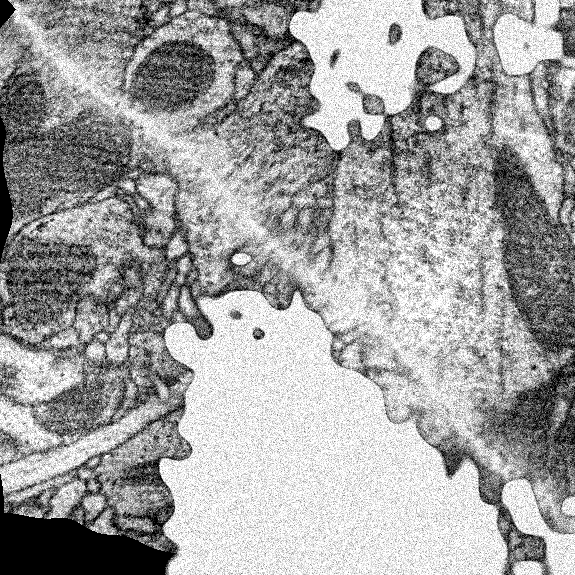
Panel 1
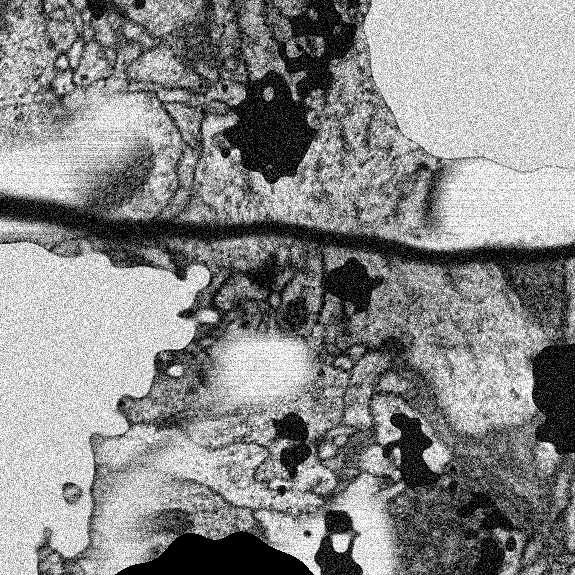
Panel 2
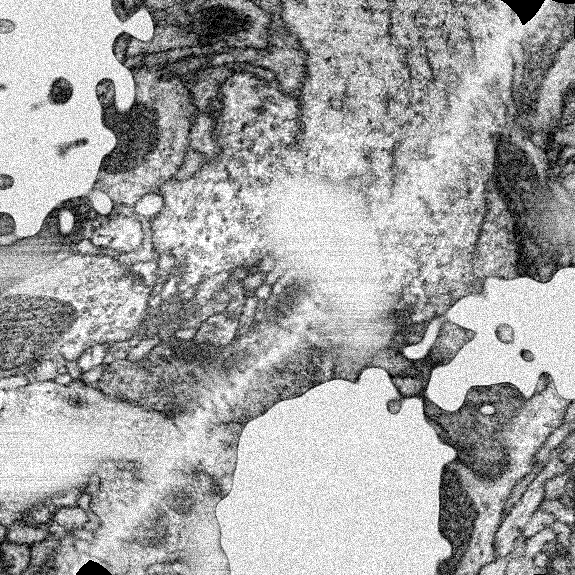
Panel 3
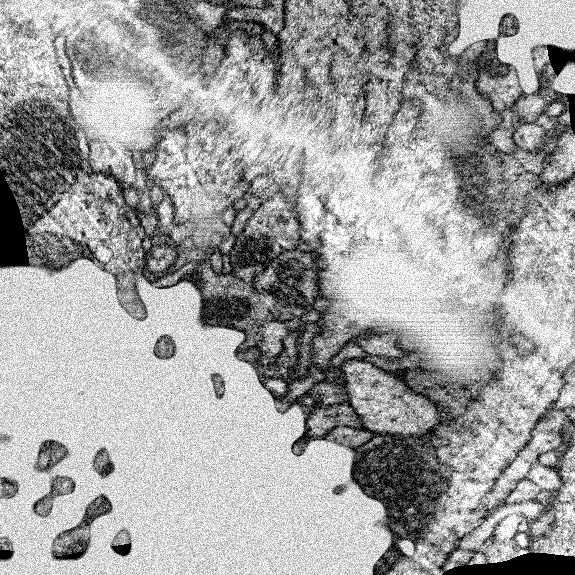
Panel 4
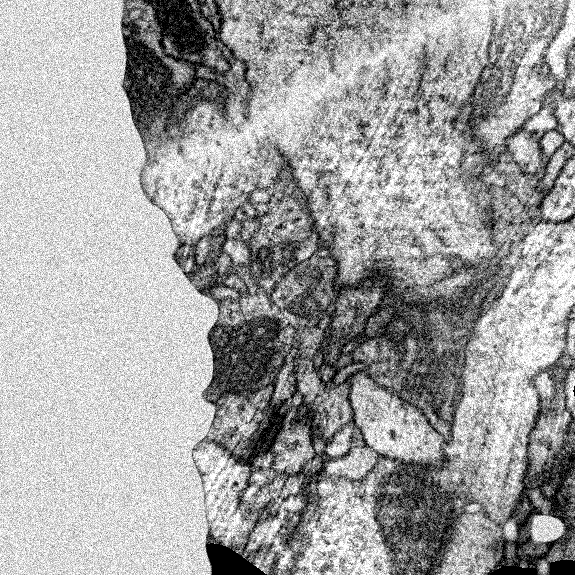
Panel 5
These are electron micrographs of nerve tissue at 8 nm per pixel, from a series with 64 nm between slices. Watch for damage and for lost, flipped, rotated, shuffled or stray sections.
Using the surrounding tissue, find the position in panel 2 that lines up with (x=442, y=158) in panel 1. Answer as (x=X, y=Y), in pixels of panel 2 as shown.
(x=372, y=224)

